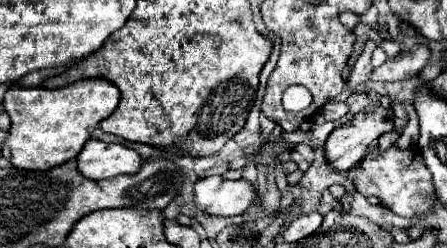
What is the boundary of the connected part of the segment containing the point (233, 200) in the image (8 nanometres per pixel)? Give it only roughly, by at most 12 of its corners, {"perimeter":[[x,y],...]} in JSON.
{"perimeter":[[204,177],[196,207],[208,215],[242,215],[258,201],[250,181]]}

